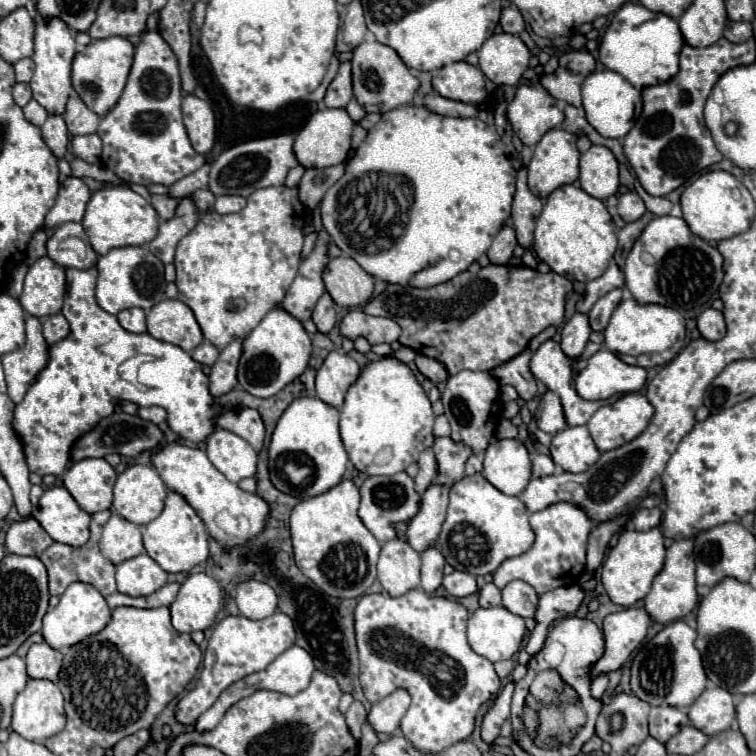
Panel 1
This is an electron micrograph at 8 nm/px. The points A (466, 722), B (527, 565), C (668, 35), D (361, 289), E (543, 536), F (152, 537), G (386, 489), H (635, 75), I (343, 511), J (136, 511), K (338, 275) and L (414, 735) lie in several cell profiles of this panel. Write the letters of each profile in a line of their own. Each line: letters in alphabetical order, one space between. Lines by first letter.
A L
B E
C H
D K
F
G
I
J

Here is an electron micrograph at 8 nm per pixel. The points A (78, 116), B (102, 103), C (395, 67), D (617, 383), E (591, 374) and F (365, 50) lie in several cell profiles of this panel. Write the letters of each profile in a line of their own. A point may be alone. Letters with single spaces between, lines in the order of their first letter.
A
B
C F
D E

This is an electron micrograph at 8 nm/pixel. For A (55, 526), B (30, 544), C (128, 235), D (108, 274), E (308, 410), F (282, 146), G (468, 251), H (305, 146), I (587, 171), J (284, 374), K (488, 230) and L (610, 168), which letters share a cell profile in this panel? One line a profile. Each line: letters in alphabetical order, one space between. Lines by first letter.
A
B
C
D
E
F
G K
H
I L
J

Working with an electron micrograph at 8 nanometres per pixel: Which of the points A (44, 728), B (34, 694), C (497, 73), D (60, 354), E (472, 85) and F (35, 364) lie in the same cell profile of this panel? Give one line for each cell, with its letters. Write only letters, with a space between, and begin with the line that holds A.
A B
C
D
E
F

